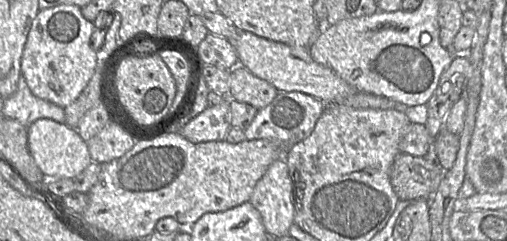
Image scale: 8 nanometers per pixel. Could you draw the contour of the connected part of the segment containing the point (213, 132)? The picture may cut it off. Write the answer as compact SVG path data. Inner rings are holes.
M225 99L222 103L205 109L180 134L193 144L225 141L231 128L229 100Z

